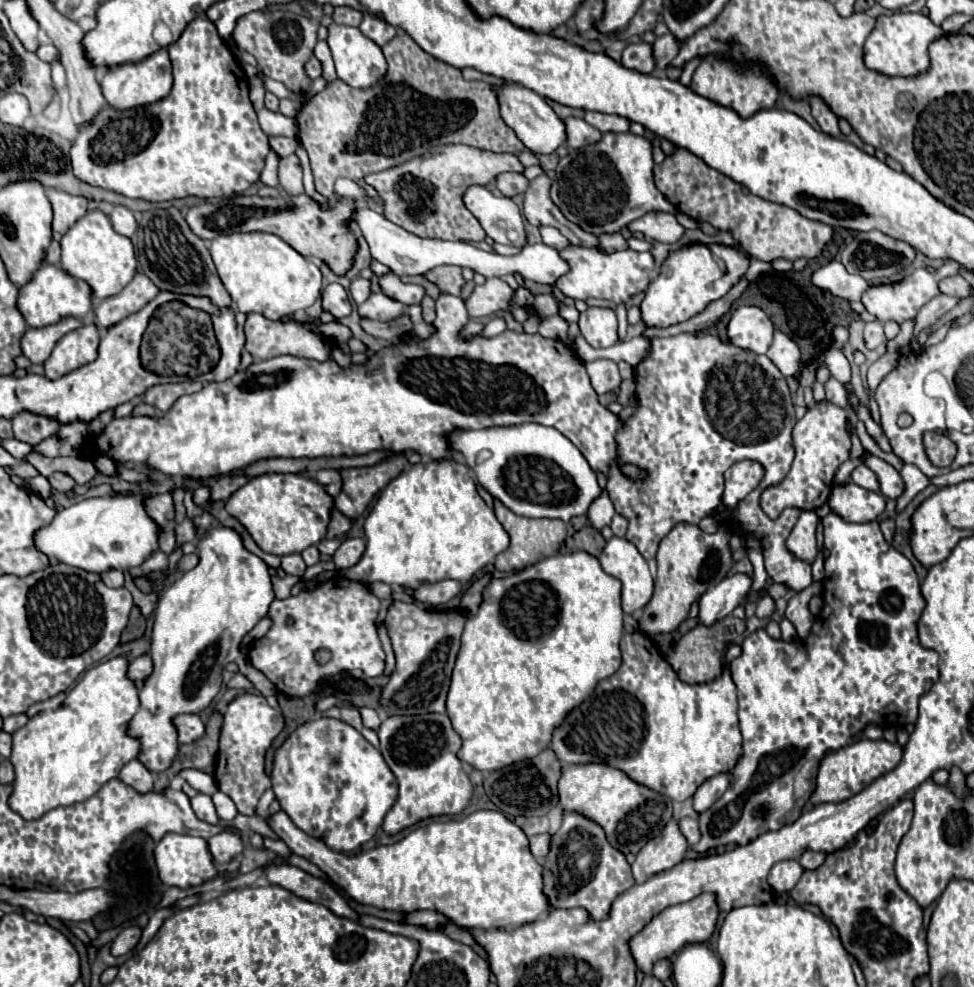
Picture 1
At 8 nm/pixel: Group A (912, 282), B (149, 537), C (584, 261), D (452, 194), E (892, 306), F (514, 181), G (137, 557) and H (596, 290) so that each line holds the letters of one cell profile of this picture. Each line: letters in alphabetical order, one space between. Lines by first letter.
A E
B G
C H
D
F

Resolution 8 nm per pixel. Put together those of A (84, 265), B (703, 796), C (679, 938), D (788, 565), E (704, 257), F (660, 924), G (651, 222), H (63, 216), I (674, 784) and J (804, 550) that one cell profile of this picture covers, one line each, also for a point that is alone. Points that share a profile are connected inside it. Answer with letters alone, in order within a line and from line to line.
A
B
C F
D
E
G
H
I
J

